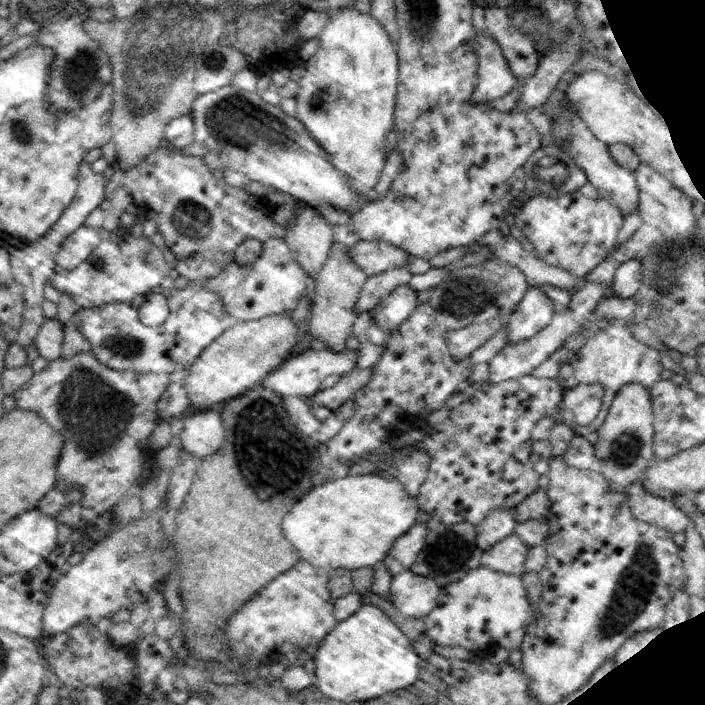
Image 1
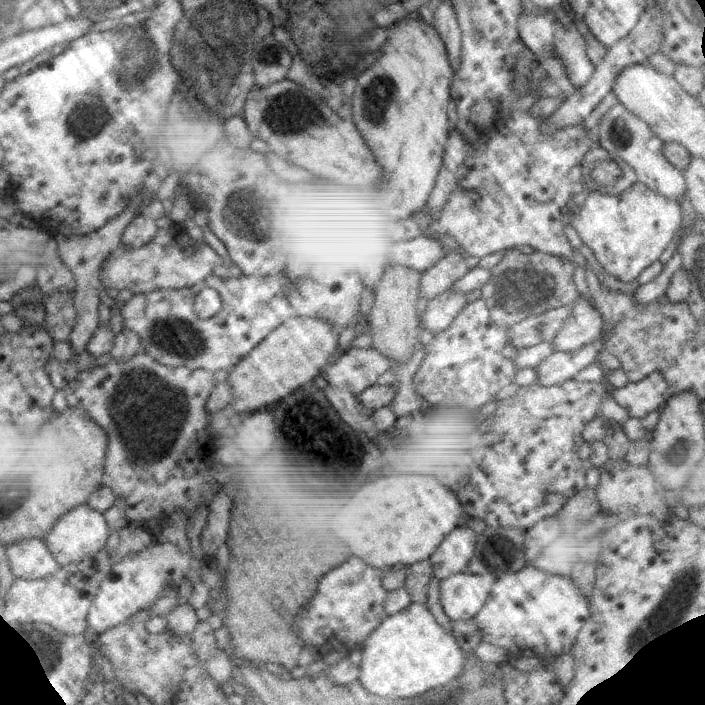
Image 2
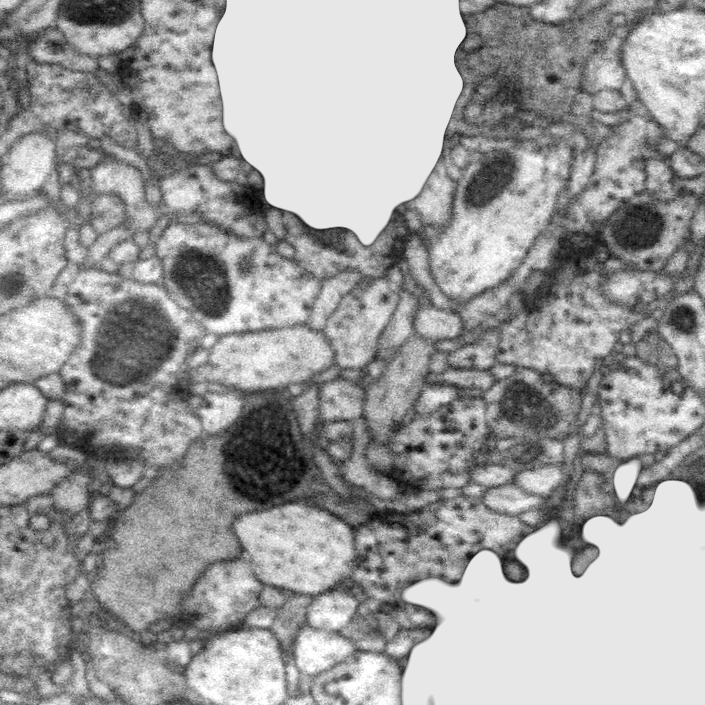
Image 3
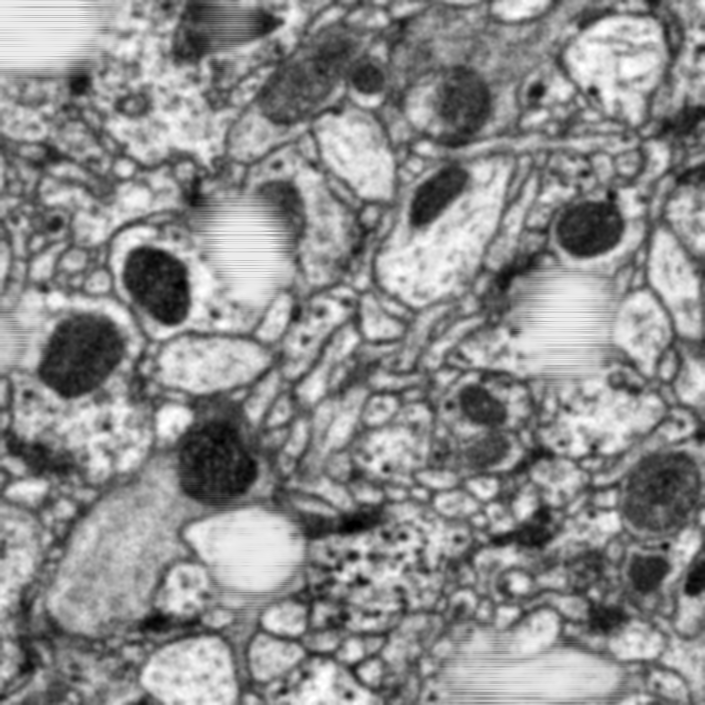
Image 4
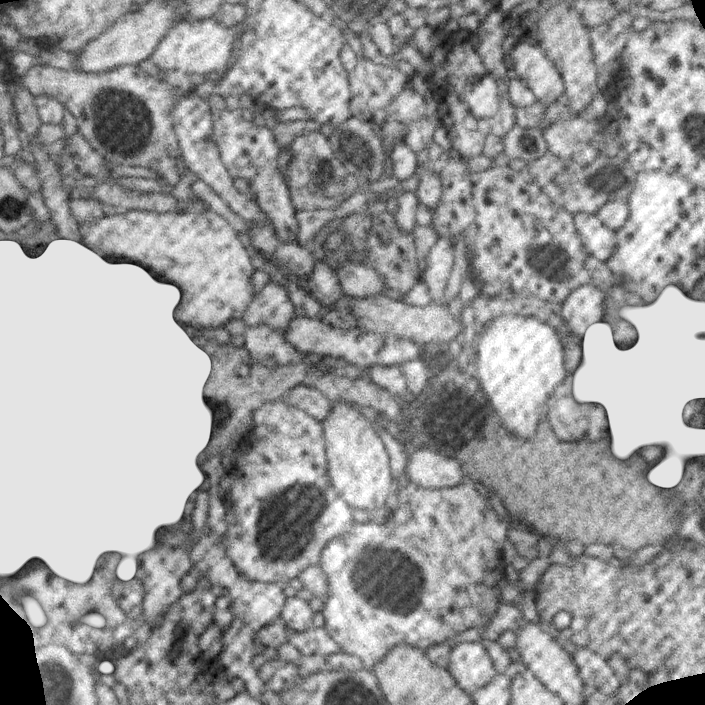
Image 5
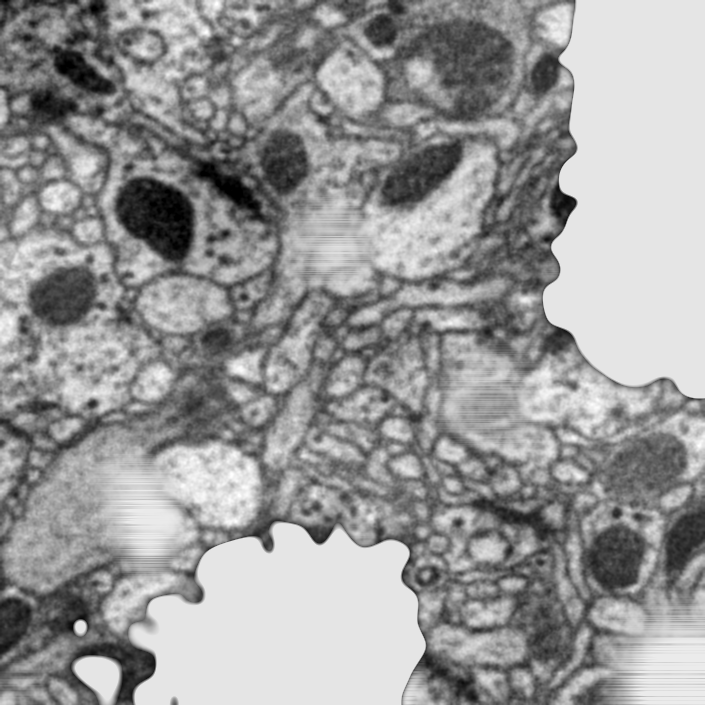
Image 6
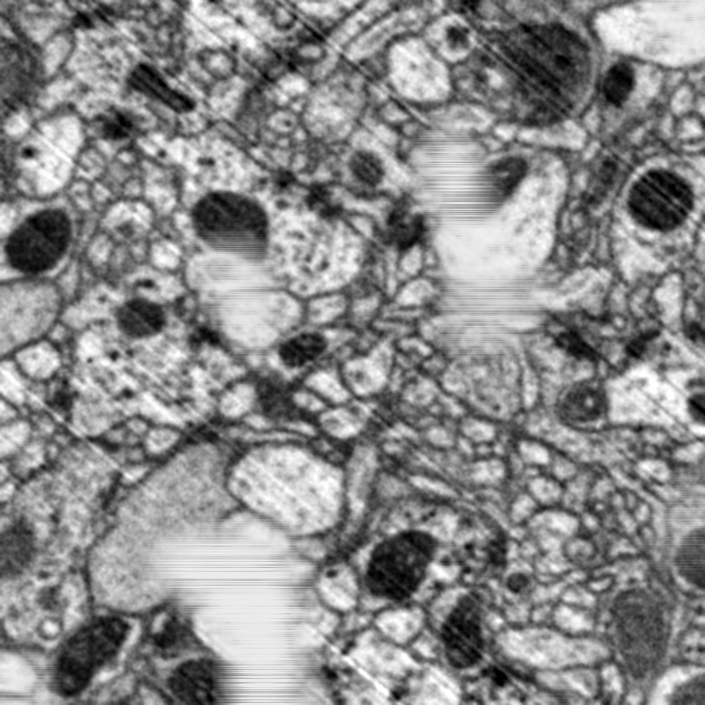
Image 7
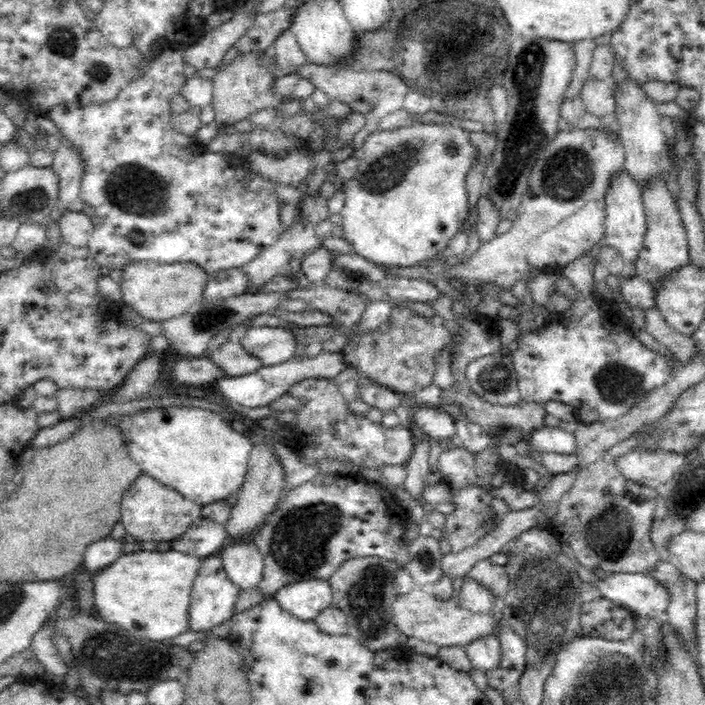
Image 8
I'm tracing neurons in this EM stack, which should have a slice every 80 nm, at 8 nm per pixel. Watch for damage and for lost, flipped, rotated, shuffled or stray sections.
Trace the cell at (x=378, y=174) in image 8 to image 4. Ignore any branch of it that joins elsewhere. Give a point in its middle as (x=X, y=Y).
(x=438, y=247)

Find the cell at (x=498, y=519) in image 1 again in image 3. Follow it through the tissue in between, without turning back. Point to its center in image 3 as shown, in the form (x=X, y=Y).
(x=407, y=642)

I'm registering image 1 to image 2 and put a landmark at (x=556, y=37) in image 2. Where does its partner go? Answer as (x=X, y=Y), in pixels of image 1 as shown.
(x=497, y=39)

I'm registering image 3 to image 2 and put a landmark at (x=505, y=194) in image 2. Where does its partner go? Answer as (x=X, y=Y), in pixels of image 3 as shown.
(x=558, y=320)

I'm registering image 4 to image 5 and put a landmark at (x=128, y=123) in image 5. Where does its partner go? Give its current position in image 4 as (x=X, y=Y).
(x=584, y=233)

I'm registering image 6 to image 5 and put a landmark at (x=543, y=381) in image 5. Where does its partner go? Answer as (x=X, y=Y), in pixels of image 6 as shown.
(x=201, y=507)

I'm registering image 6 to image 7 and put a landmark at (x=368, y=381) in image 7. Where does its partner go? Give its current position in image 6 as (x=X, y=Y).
(x=282, y=371)

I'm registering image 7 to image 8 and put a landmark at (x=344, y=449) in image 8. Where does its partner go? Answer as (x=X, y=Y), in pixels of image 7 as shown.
(x=434, y=477)

